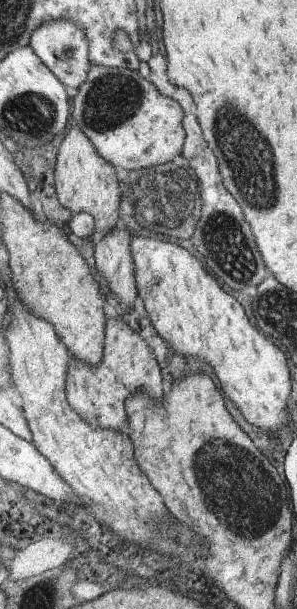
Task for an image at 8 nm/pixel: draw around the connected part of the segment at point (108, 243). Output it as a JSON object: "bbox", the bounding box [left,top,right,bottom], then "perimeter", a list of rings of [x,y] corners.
{"bbox":[95,223,137,306],"perimeter":[[[121,223],[99,240],[95,250],[98,272],[108,281],[108,288],[117,296],[121,305],[131,306],[137,300],[137,276],[133,252],[133,236]]]}

